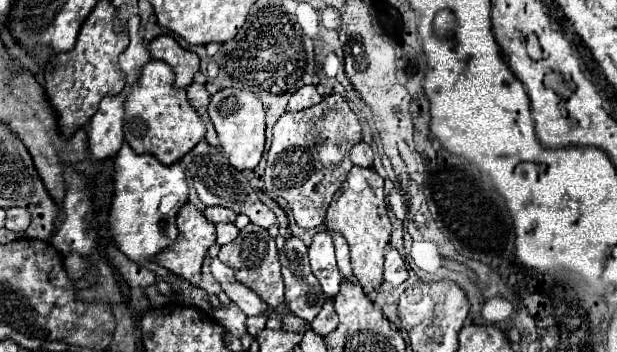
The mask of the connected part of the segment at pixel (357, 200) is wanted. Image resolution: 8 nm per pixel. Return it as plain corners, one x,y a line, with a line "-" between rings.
354,165
340,187
336,201
330,203
324,225
328,231
340,233
348,241
354,277
360,281
364,291
370,293
374,287
378,287
382,283
382,263
392,231
384,199
384,179
374,169

